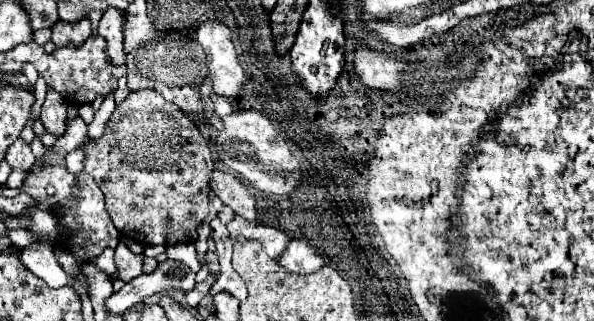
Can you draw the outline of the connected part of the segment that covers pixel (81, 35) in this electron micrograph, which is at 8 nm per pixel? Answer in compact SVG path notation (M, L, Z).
M80 19L76 23L66 23L59 20L54 27L51 40L59 47L64 47L68 43L80 45L80 41L86 41L86 37L90 37L90 19Z

